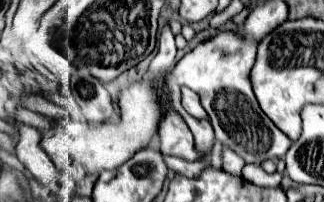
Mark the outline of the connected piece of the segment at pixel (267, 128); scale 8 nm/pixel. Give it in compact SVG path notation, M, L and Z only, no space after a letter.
M232 32L218 34L208 42L198 44L192 52L184 54L172 72L166 76L166 88L170 92L172 106L184 116L184 108L180 106L180 86L192 88L200 100L204 110L210 116L210 122L214 128L226 128L228 130L214 130L216 140L234 150L244 162L262 164L266 160L280 160L288 148L290 140L286 134L282 134L274 122L260 110L256 96L252 92L250 82L250 70L256 60L256 42L244 40Z

